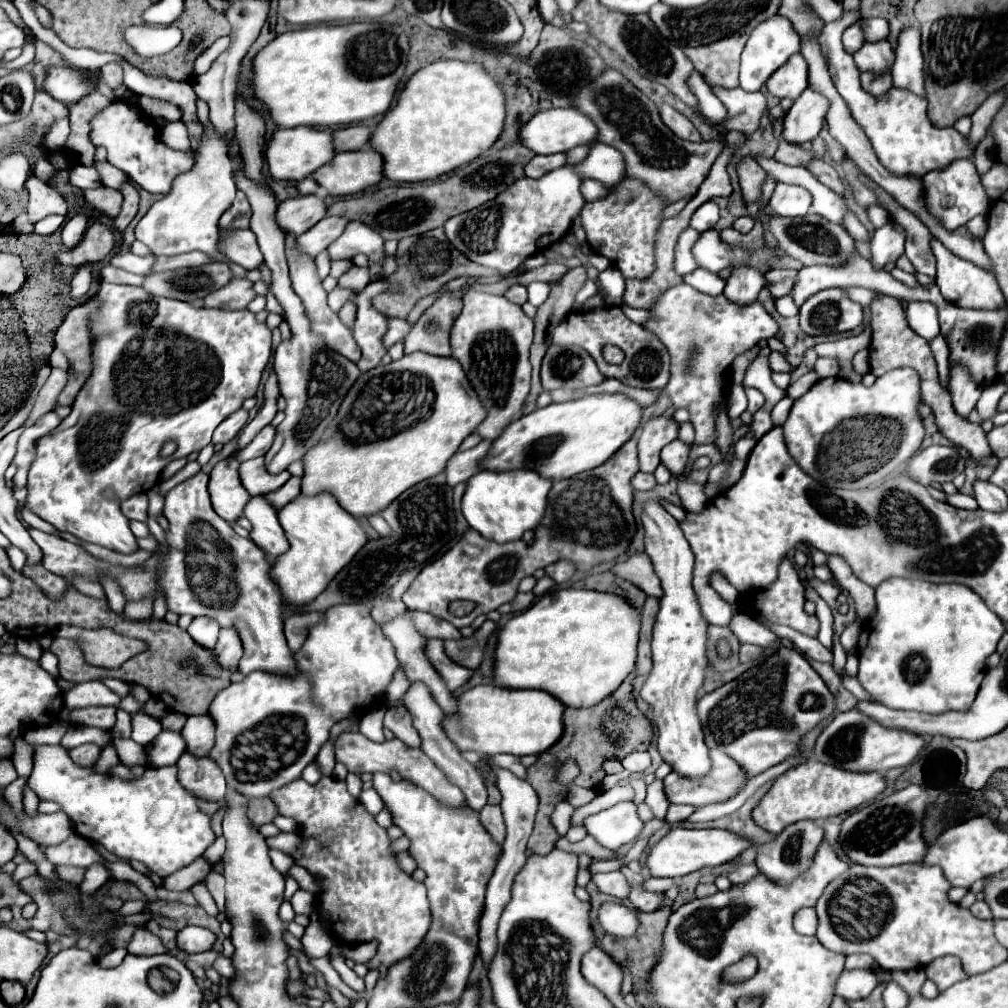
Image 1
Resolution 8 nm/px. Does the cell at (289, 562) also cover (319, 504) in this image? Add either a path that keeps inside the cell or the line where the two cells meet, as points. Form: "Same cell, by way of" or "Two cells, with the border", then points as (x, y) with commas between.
Same cell, by way of (300, 555)

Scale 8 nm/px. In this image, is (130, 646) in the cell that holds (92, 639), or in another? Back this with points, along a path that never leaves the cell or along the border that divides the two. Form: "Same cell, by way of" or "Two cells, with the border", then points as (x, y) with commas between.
Same cell, by way of (112, 640)

